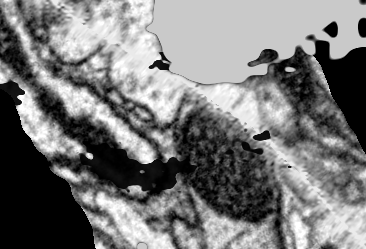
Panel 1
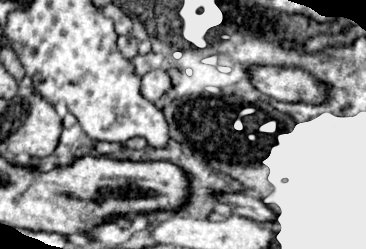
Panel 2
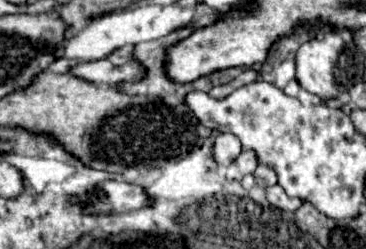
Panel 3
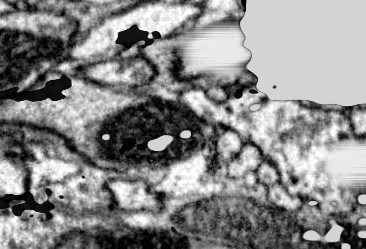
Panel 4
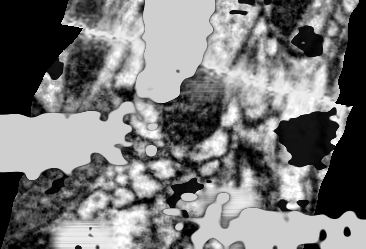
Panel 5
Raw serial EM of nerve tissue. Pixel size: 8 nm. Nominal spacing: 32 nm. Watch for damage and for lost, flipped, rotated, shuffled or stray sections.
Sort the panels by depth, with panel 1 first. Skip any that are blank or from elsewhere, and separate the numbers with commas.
1, 2, 3, 4, 5

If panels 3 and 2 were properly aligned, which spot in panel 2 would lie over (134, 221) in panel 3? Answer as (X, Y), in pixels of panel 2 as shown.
(263, 52)

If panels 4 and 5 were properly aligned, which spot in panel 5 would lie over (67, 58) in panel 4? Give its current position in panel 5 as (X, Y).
(271, 29)

